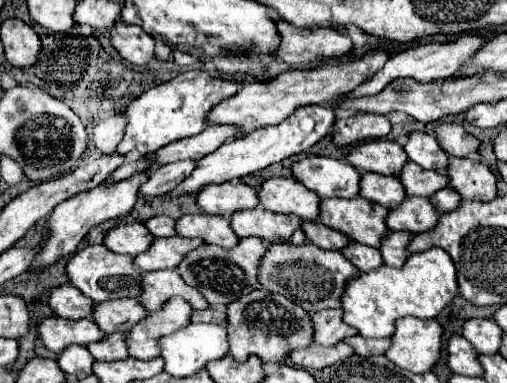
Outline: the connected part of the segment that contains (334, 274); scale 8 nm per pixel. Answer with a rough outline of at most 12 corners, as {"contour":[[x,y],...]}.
{"contour":[[269,244],[259,284],[307,312],[339,308],[359,270],[337,250]]}

